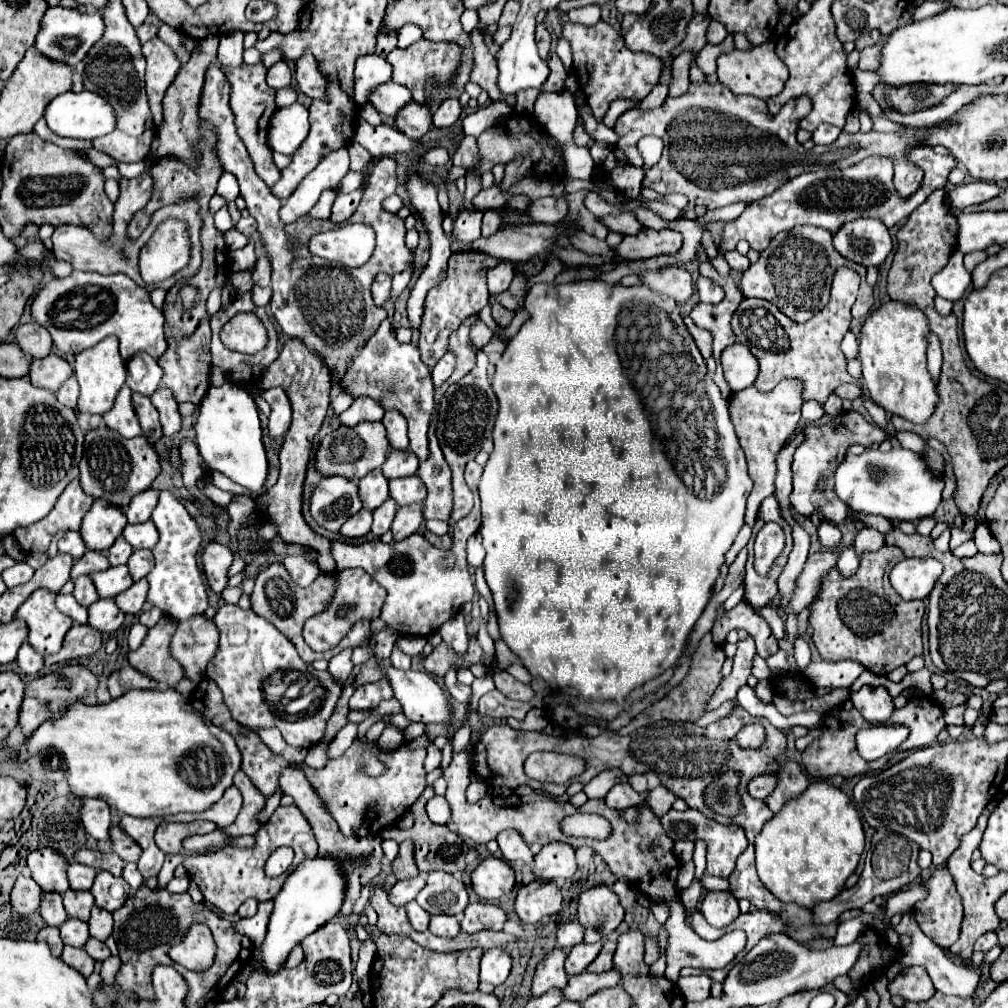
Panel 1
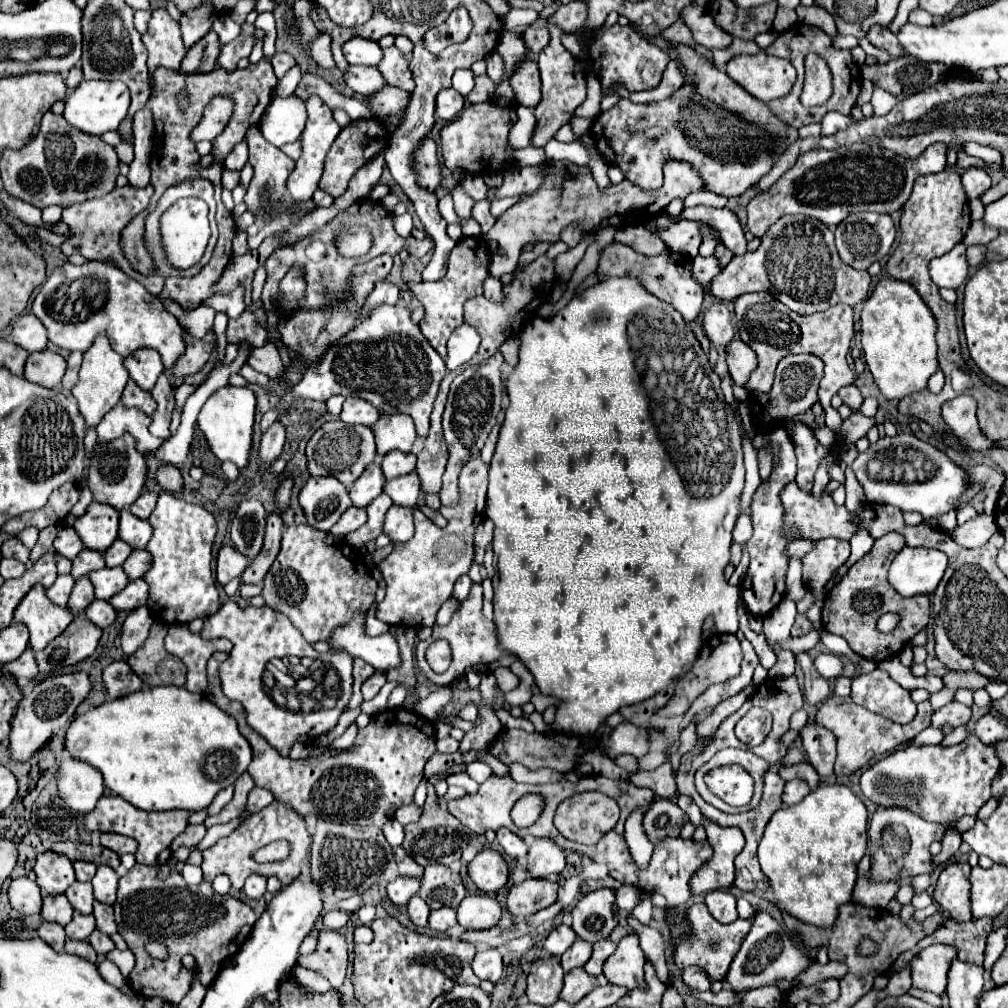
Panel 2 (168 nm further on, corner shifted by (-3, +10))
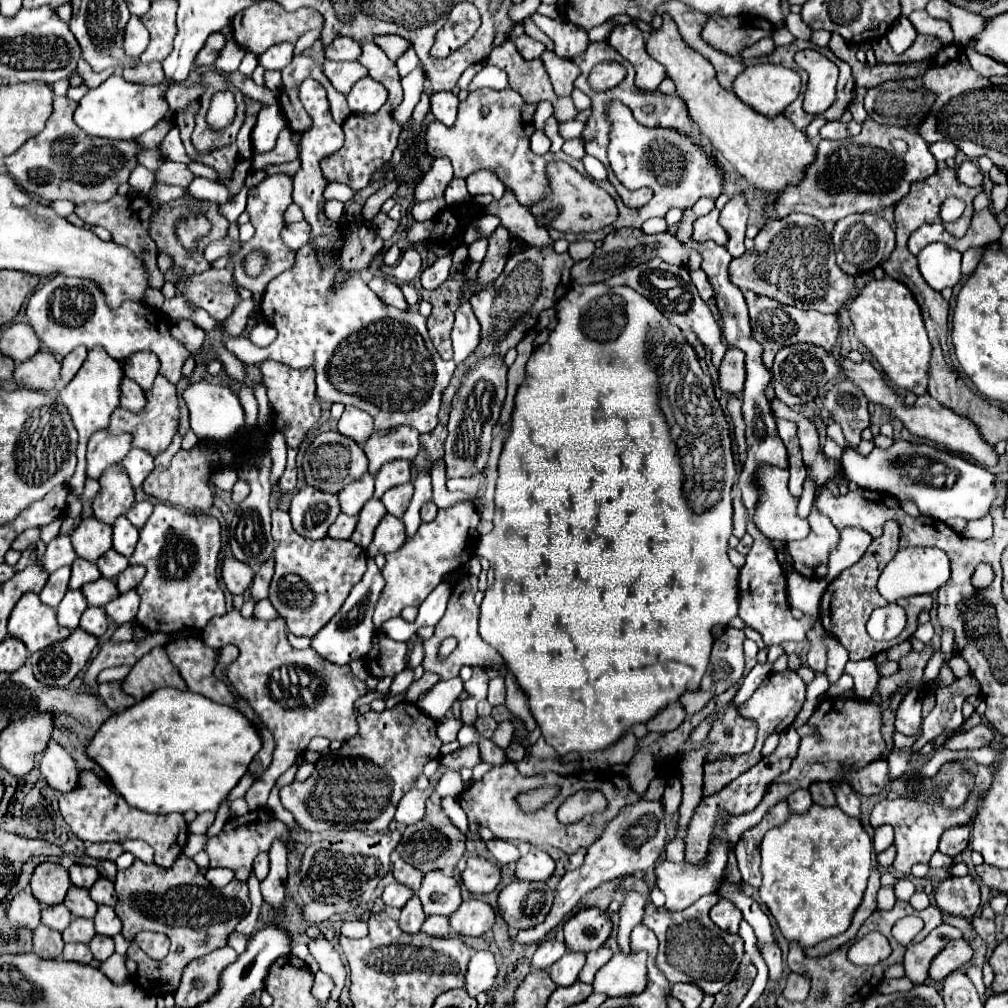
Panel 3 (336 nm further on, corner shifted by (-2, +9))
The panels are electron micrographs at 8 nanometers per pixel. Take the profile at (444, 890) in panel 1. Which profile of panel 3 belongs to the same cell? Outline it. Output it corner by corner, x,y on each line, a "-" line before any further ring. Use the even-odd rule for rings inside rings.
429,871
423,877
421,889
419,889
419,899
423,903
425,915
451,915
459,905
461,905
461,889
453,877
447,877
443,871

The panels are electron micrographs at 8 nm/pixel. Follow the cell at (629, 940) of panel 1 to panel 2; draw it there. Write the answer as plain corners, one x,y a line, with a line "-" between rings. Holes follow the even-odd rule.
628,934
620,940
616,952
604,964
604,976
608,982
624,986
626,990
646,988
644,980
644,962
646,956
638,944
636,934

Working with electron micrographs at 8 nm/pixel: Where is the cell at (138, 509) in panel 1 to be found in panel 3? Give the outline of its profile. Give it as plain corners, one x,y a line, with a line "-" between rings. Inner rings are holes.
139,501
139,503
135,503
135,505
129,509
127,519
129,519
135,527
141,529
141,527
147,523
147,519
149,519
151,513
153,513
153,503
151,503
151,501

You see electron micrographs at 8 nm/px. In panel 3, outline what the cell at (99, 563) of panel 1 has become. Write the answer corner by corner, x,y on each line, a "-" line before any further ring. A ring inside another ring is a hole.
75,559
75,563
71,565
71,581
69,581
69,589
81,589
85,583
97,581
101,577
99,567
95,563
89,563
85,559

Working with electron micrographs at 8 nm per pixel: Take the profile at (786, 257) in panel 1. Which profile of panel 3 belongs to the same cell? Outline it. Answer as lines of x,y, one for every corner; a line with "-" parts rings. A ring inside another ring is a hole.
801,213
767,221
755,237
753,251
745,251
729,263
729,277
741,291
755,291
783,305
821,313
837,313
857,291
855,277
843,273
835,263
833,241
823,229
823,223

